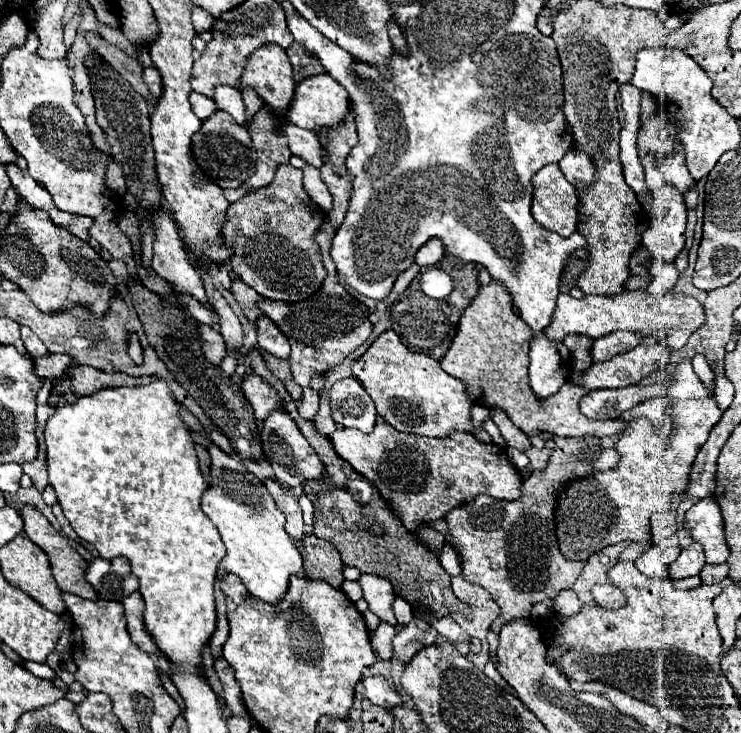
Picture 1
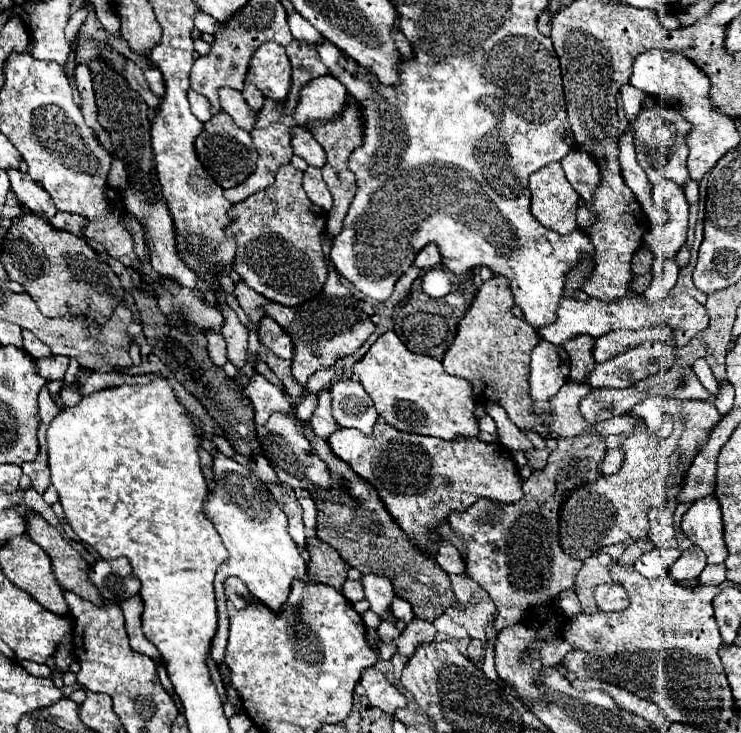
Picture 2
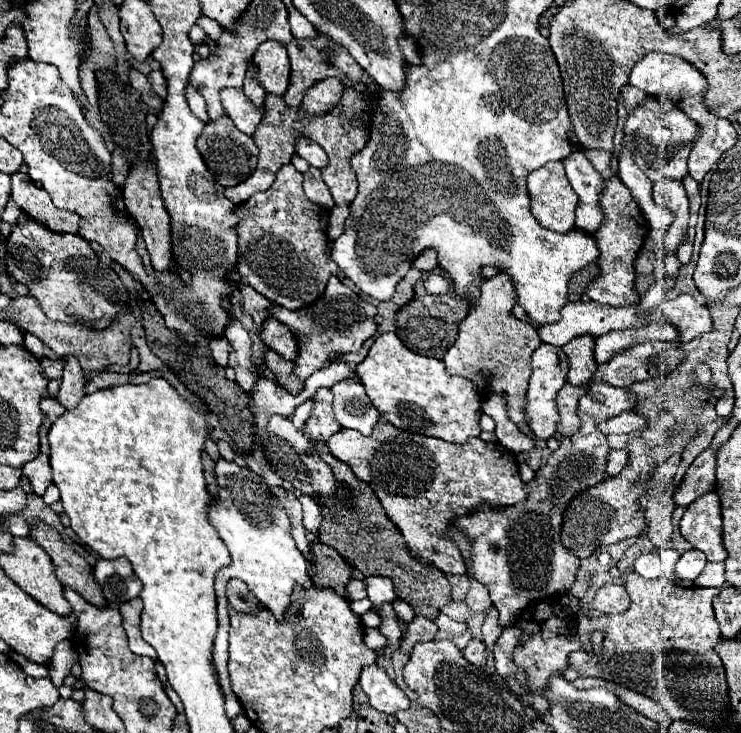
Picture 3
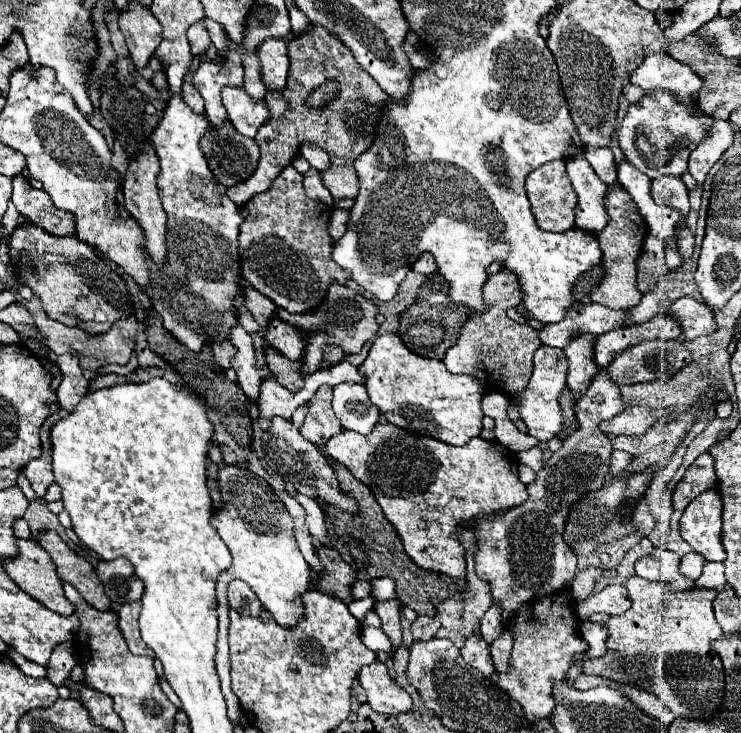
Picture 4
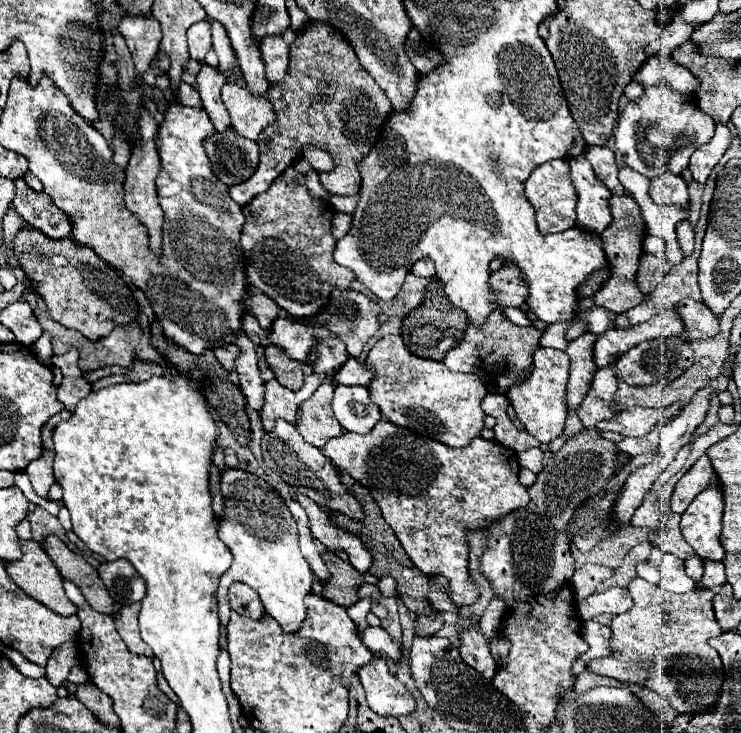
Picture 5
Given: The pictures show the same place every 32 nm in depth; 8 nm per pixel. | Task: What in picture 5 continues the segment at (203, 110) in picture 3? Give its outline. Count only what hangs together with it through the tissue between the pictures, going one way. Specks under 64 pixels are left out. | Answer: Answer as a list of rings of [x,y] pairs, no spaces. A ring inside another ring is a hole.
[[[182,82],[182,84],[180,84],[180,88],[178,88],[178,92],[176,92],[176,98],[178,98],[182,104],[186,104],[186,106],[202,108],[202,100],[200,100],[196,88],[194,88],[192,84],[188,84],[188,82]]]

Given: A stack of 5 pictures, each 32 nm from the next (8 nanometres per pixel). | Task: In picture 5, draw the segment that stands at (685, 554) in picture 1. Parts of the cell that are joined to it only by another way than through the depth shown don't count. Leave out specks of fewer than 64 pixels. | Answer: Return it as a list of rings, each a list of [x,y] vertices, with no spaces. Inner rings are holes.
[[[692,554],[692,556],[688,556],[686,560],[684,560],[684,572],[694,580],[694,582],[698,582],[700,580],[700,576],[702,576],[702,572],[704,572],[704,560],[700,558],[700,556],[696,556],[696,554]]]

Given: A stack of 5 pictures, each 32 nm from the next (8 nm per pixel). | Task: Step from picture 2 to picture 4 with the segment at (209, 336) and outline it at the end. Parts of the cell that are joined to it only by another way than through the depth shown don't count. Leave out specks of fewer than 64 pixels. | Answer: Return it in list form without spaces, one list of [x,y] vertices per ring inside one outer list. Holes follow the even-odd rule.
[[[224,340],[224,342],[220,342],[220,344],[212,344],[212,350],[214,350],[216,362],[218,362],[224,370],[228,370],[228,368],[230,368],[230,358],[234,356],[234,346],[232,346],[228,340]]]

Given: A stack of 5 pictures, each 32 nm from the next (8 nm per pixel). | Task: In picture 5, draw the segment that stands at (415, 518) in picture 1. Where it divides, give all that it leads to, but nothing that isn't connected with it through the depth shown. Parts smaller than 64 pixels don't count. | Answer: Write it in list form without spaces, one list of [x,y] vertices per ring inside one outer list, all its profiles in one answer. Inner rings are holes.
[[[378,422],[370,434],[344,432],[338,438],[328,440],[324,446],[324,456],[332,460],[338,468],[352,474],[362,486],[366,486],[382,510],[384,520],[392,526],[394,534],[402,542],[410,560],[428,576],[446,576],[450,580],[448,592],[458,606],[472,604],[478,598],[476,586],[468,580],[468,544],[466,532],[482,528],[488,520],[506,516],[508,512],[526,506],[530,496],[526,488],[518,482],[518,456],[516,452],[504,448],[496,440],[474,438],[472,444],[464,448],[448,448],[438,440],[424,438],[408,428],[400,428],[392,422]]]

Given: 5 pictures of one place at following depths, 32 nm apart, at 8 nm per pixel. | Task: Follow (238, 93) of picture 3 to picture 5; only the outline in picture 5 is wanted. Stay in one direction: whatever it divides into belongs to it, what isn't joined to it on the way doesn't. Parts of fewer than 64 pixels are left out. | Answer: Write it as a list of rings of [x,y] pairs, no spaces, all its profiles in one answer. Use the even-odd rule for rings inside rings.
[[[244,80],[224,84],[222,100],[232,118],[234,130],[244,138],[256,140],[260,130],[276,120],[268,96],[250,94],[244,86]]]

